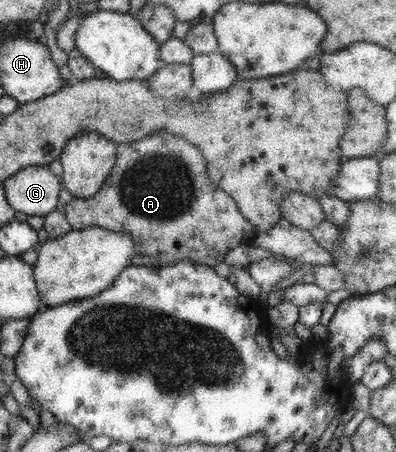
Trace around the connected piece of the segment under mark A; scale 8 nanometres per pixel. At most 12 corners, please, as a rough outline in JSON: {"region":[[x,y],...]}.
{"region":[[158,131],[117,143],[73,230],[127,232],[156,267],[213,267],[255,226],[203,152]]}

